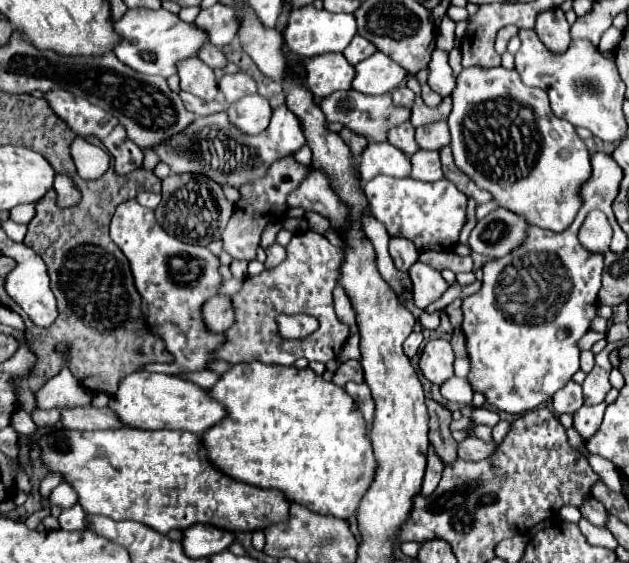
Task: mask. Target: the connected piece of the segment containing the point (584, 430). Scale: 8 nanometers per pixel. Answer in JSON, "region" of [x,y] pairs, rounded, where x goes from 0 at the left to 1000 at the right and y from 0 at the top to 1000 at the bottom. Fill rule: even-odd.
{"region":[[[954,716],[954,719],[941,719],[941,723],[922,723],[916,734],[913,734],[913,762],[928,776],[928,780],[938,780],[954,751],[957,751],[957,737],[960,737],[960,726],[963,726],[963,716]]]}

